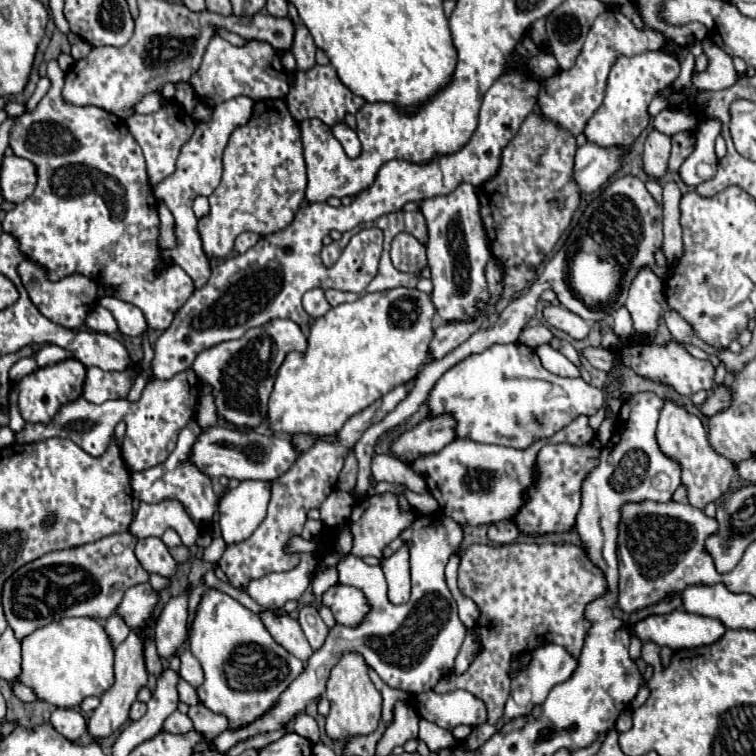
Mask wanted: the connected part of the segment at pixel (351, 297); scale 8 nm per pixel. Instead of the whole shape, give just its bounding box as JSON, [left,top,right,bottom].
[325,289,363,305]

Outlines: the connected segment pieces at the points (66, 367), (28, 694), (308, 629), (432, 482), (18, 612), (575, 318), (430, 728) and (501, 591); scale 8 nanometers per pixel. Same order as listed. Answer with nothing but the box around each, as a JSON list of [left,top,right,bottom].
[[19,359,85,423],[13,685,39,703],[299,605,329,649],[411,415,595,525],[3,531,149,641],[543,305,589,341],[419,719,457,751],[433,543,607,723]]

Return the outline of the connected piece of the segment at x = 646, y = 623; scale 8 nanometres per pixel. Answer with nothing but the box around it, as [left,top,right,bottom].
[633,609,725,651]

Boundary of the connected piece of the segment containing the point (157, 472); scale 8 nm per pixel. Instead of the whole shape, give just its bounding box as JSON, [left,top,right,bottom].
[131,419,219,525]

